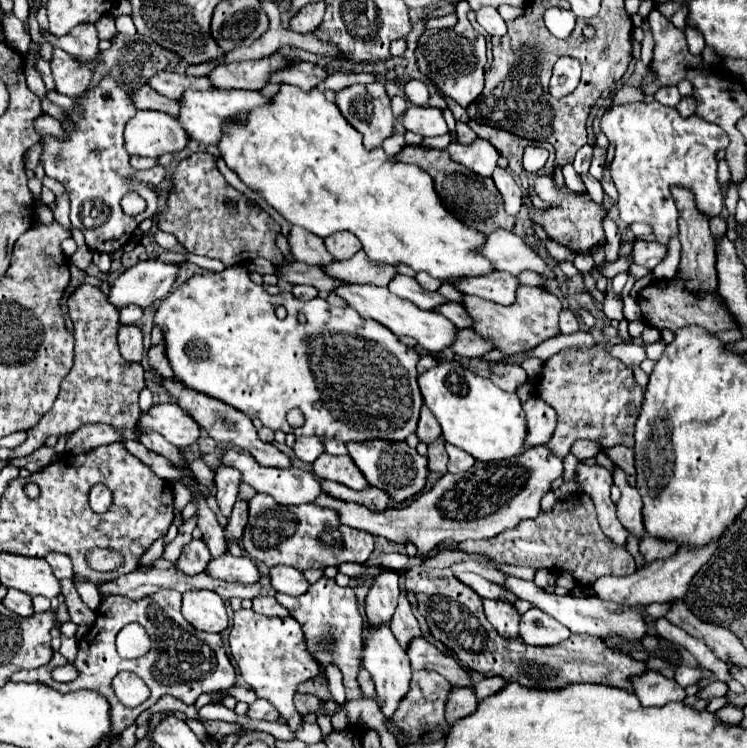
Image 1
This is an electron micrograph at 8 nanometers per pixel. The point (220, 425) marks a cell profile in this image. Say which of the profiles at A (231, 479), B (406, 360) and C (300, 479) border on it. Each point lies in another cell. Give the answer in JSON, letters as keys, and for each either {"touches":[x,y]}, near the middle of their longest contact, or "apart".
{"A":"apart","B":{"touches":[213,397]},"C":{"touches":[255,458]}}

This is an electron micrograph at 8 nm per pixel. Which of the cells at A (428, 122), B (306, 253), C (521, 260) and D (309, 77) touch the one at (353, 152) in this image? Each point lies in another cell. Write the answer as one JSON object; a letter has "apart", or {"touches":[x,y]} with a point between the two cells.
{"A":"apart","B":{"touches":[308,231]},"C":{"touches":[487,257]},"D":{"touches":[299,87]}}

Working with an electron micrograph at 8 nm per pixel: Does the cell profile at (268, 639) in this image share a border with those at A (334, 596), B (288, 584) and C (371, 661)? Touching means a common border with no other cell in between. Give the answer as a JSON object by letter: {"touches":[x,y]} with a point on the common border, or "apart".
{"A":{"touches":[305,641]},"B":"apart","C":"apart"}

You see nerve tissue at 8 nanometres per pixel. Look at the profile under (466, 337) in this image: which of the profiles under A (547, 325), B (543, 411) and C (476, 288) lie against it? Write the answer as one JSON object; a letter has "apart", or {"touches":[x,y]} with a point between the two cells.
{"A":{"touches":[485,336]},"B":"apart","C":"apart"}

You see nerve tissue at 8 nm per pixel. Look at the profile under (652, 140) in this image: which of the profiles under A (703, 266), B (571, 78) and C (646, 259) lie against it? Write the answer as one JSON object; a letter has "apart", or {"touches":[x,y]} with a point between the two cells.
{"A":{"touches":[676,205]},"B":"apart","C":{"touches":[659,242]}}

